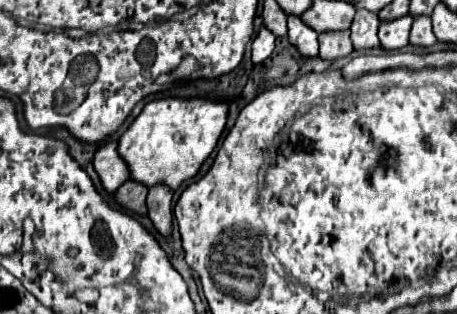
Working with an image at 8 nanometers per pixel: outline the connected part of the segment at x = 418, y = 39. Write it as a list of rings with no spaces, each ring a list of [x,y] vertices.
[[[417,17],[413,21],[409,43],[415,45],[415,47],[431,47],[435,41],[437,39],[435,39],[435,35],[431,31],[431,19],[429,17]]]

